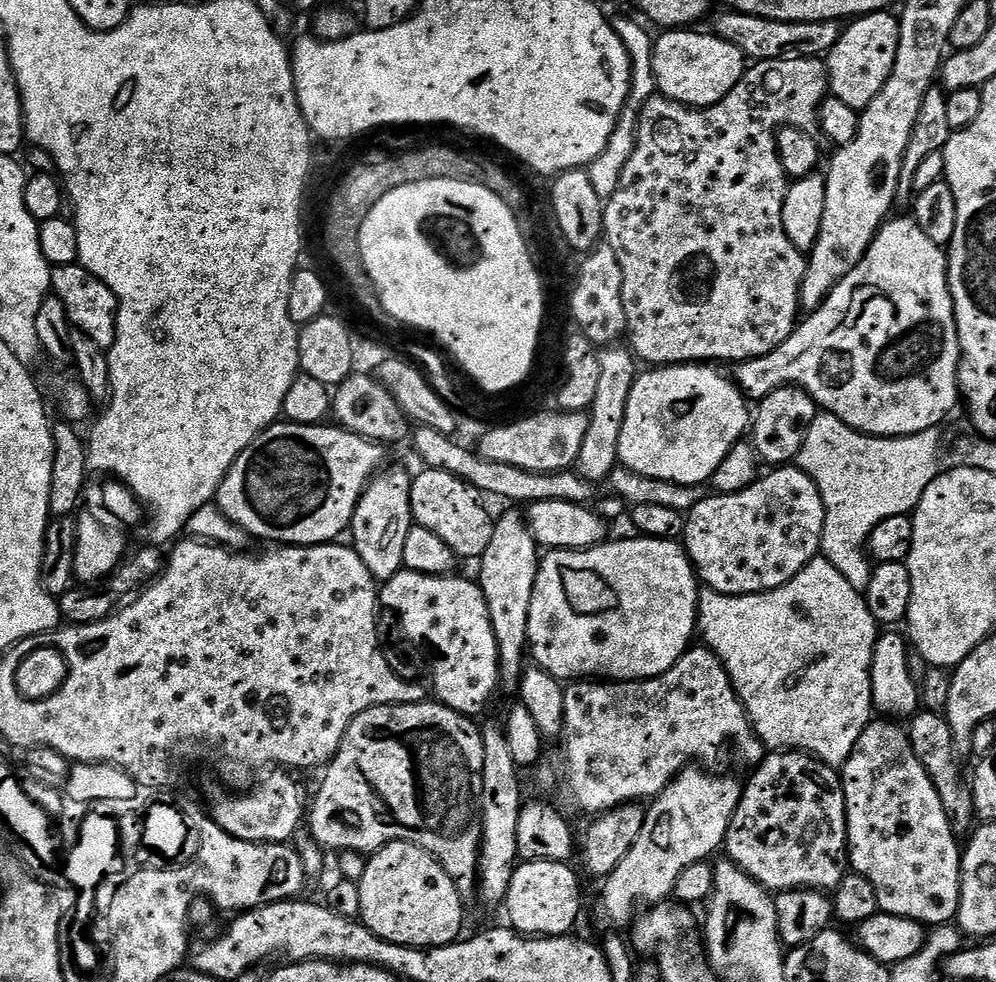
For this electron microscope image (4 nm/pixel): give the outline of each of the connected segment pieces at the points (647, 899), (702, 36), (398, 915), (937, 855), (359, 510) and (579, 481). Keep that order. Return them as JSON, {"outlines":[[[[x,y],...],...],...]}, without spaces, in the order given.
{"outlines":[[[[689,766],[676,773],[660,795],[647,805],[638,842],[618,862],[618,870],[603,881],[604,897],[600,904],[605,918],[616,927],[613,929],[627,929],[637,919],[636,903],[655,906],[667,901],[675,893],[678,876],[686,866],[715,857],[715,852],[723,849],[742,784],[732,776],[711,776],[700,768],[703,767]]],[[[664,30],[654,40],[654,78],[659,95],[690,108],[708,108],[722,102],[744,77],[746,57],[738,46],[700,30]]],[[[392,840],[371,853],[367,862],[358,882],[362,894],[359,919],[378,938],[415,948],[437,948],[461,939],[465,901],[461,900],[450,874],[426,849]]],[[[873,719],[866,726],[866,730],[862,730],[862,738],[858,738],[850,758],[842,765],[840,780],[844,784],[844,797],[846,798],[848,862],[851,871],[862,874],[862,878],[867,878],[868,881],[873,883],[874,890],[878,893],[880,912],[885,916],[916,920],[925,926],[953,923],[960,911],[960,861],[962,859],[962,848],[959,843],[956,845],[956,836],[952,833],[953,821],[942,806],[942,798],[938,798],[938,790],[934,786],[934,782],[930,782],[930,774],[926,774],[926,766],[922,766],[922,762],[918,762],[918,754],[914,754],[914,746],[910,746],[907,731],[899,723],[893,722],[891,719]]],[[[388,468],[376,473],[368,481],[367,488],[360,495],[354,518],[350,525],[351,547],[366,562],[366,570],[377,582],[387,582],[404,568],[404,547],[406,534],[414,527],[412,518],[413,473],[404,468]]],[[[423,426],[417,427],[410,436],[412,448],[420,455],[421,465],[424,468],[454,474],[459,480],[465,480],[469,486],[485,497],[501,496],[504,500],[513,500],[516,503],[513,505],[516,506],[527,506],[547,500],[565,500],[588,506],[593,503],[591,500],[596,496],[597,485],[591,480],[581,478],[575,471],[531,472],[522,470],[518,466],[506,466],[506,462],[490,462],[483,460],[479,451],[472,449],[471,452],[466,445],[459,444],[458,441],[452,439],[456,438],[449,433]]]]}

